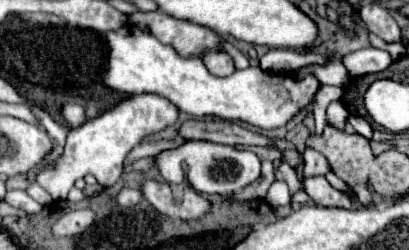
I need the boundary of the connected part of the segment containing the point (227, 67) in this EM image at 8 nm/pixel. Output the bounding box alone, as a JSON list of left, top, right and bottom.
[204,50,236,76]

